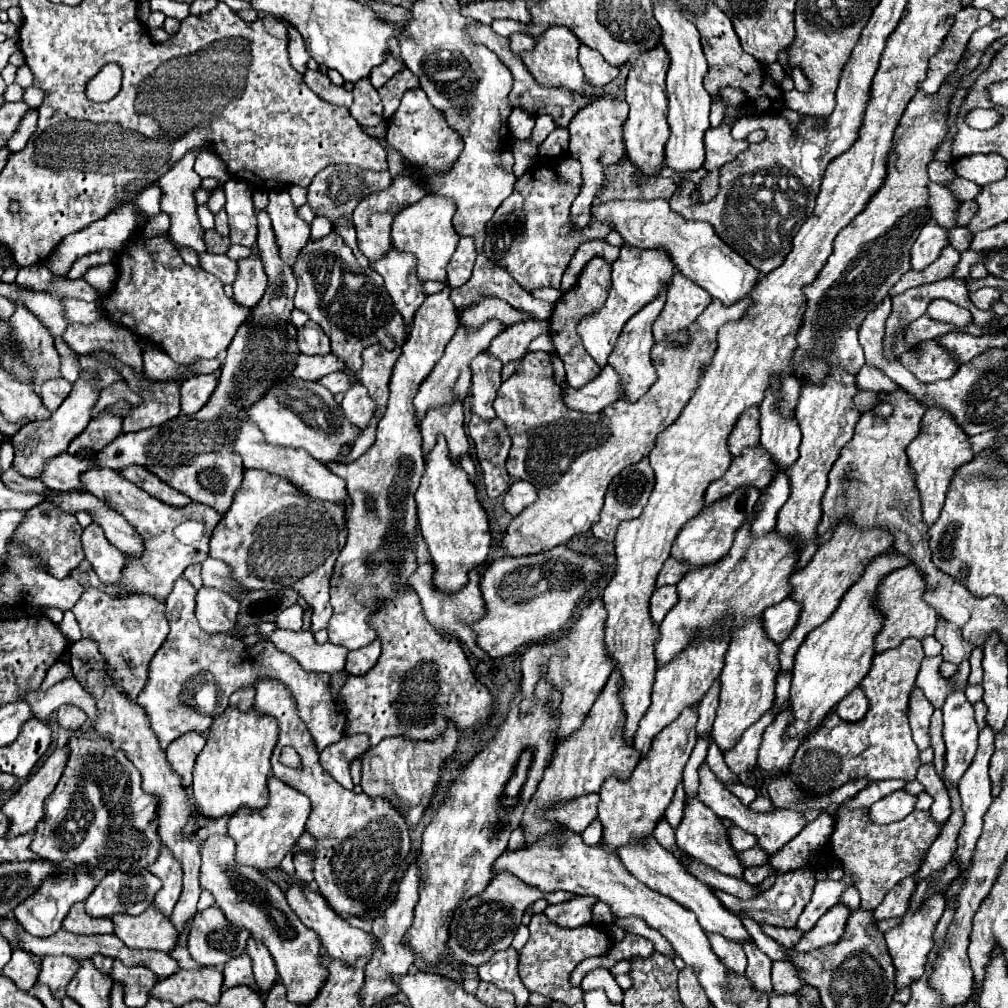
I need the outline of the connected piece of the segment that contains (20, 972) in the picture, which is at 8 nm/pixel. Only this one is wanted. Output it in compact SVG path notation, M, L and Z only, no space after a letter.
M15 948L9 964L1 970L1 974L7 976L9 980L13 980L13 984L17 984L19 990L29 992L37 980L39 970L37 970L37 962L31 960L29 952Z

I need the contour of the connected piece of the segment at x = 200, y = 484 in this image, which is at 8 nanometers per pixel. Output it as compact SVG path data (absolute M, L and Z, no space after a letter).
M257 212L257 220L257 252L263 260L269 284L263 298L257 302L257 306L251 308L249 318L239 326L233 342L229 344L221 366L219 384L211 400L193 416L179 414L161 426L119 434L99 454L93 454L97 466L101 468L111 468L117 472L129 466L149 468L171 488L187 494L193 502L217 508L217 512L229 510L233 496L243 480L243 460L233 450L235 434L239 432L241 422L247 420L243 410L265 396L277 380L291 374L301 354L297 346L297 328L291 324L297 280L291 266L285 264L279 256L279 246L275 242L275 232L267 212Z

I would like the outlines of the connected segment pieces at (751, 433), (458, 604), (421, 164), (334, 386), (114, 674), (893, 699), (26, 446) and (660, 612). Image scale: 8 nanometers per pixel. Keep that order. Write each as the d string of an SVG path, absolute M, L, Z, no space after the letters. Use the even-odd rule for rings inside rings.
M749 406L737 418L737 424L727 442L729 442L731 456L739 456L745 446L759 444L759 410L757 410L757 406Z
M419 526L415 528L415 560L417 560L417 570L409 576L409 584L419 594L421 606L423 606L423 612L425 612L427 620L435 628L439 628L441 634L451 634L451 636L457 636L459 640L463 640L465 646L477 658L489 658L485 652L481 652L481 648L477 648L477 644L475 644L475 632L469 628L469 624L473 624L473 620L479 620L485 614L485 604L481 600L481 590L477 588L477 584L479 584L479 572L475 568L469 570L469 580L467 580L467 584L465 584L465 588L461 592L447 594L447 592L441 592L439 588L435 588L435 584L433 584L433 574L435 574L433 560L429 556L427 544L423 542L423 536L421 536Z
M421 88L407 90L403 94L403 100L401 100L401 106L397 108L397 114L393 114L391 122L387 122L387 124L389 124L387 142L397 152L401 152L403 158L411 166L415 166L427 174L445 174L447 170L451 170L451 166L455 164L455 160L459 158L459 154L463 150L461 136L447 126L441 112L437 112L429 104L429 98L425 96L425 92Z
M335 372L319 380L325 388L329 388L333 394L335 392L347 392L349 386L353 384L353 376L345 376L345 372Z
M89 588L73 606L73 614L81 626L83 638L89 638L99 644L99 652L107 664L107 672L117 690L135 700L141 688L145 686L145 676L149 676L151 658L169 634L163 604L151 596L133 594L113 598L97 588Z
M905 638L897 648L885 650L873 656L871 668L859 682L863 694L869 700L869 710L861 722L845 722L835 712L829 712L813 736L801 740L791 766L789 776L807 794L829 794L855 778L869 780L915 780L921 766L919 748L911 738L907 722L909 694L915 688L919 664L923 660L923 646L917 638ZM813 748L821 748L823 756L811 756Z
M79 376L79 380L73 384L73 390L69 394L69 398L61 404L61 408L57 412L51 414L49 420L45 420L41 424L27 424L17 434L11 436L11 444L13 444L13 450L15 450L13 468L25 478L39 478L45 470L47 460L67 452L67 446L71 444L71 440L87 428L87 424L91 420L89 410L97 402L97 396L99 394L93 392L93 382L87 380L85 376Z
M661 586L653 592L651 598L651 616L655 624L661 624L661 620L667 616L669 608L673 608L673 604L677 602L677 590L675 586Z

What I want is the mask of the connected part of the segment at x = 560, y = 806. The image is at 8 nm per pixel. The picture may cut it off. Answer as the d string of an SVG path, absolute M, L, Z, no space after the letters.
M587 794L587 796L573 798L573 800L549 804L543 810L539 810L537 816L541 820L561 824L561 826L581 834L591 824L591 820L597 816L597 804L599 804L599 796Z

